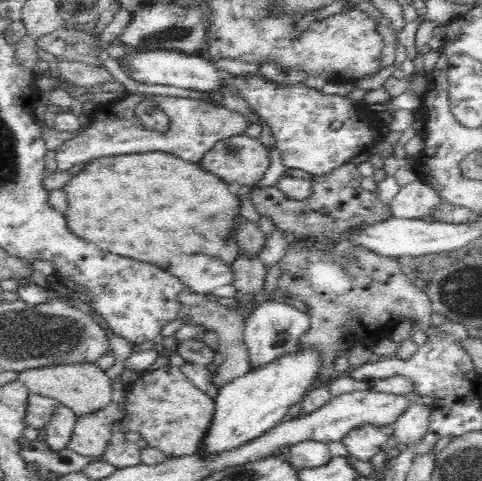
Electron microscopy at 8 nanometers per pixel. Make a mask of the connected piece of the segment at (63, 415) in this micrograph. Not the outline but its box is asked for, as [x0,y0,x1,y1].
[45,404,79,451]

